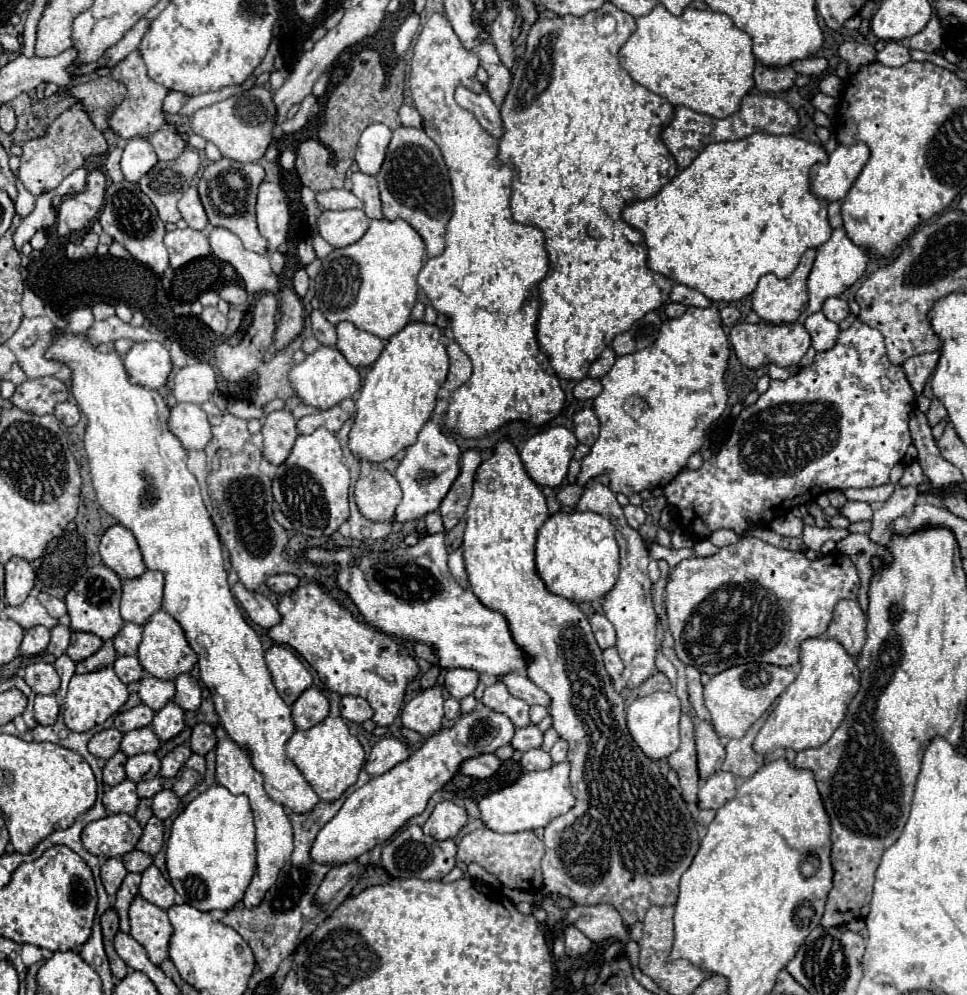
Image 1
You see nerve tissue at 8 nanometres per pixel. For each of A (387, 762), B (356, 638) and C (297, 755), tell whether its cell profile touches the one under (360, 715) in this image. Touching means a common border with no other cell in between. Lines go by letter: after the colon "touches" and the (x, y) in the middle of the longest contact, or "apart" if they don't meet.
A: apart
B: touches (362, 698)
C: touches (344, 719)

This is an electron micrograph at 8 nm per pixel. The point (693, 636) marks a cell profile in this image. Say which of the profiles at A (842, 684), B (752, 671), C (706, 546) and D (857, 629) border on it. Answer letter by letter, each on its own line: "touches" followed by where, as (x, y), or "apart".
A: touches (811, 638)
B: touches (749, 662)
C: touches (708, 556)
D: touches (834, 609)

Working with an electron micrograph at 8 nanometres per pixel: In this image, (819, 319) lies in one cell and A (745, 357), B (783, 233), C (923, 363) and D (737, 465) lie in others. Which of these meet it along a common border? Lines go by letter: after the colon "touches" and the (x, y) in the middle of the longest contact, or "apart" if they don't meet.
A: touches (807, 332)
B: apart
C: apart
D: touches (832, 345)

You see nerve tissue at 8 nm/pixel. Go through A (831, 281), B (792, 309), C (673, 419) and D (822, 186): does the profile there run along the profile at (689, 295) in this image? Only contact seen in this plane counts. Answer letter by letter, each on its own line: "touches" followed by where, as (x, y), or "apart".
A: apart
B: apart
C: touches (700, 307)
D: apart

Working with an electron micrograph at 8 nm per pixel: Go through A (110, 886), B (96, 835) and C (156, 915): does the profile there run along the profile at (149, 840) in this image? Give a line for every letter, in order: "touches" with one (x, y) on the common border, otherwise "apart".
A: apart
B: touches (139, 838)
C: apart

